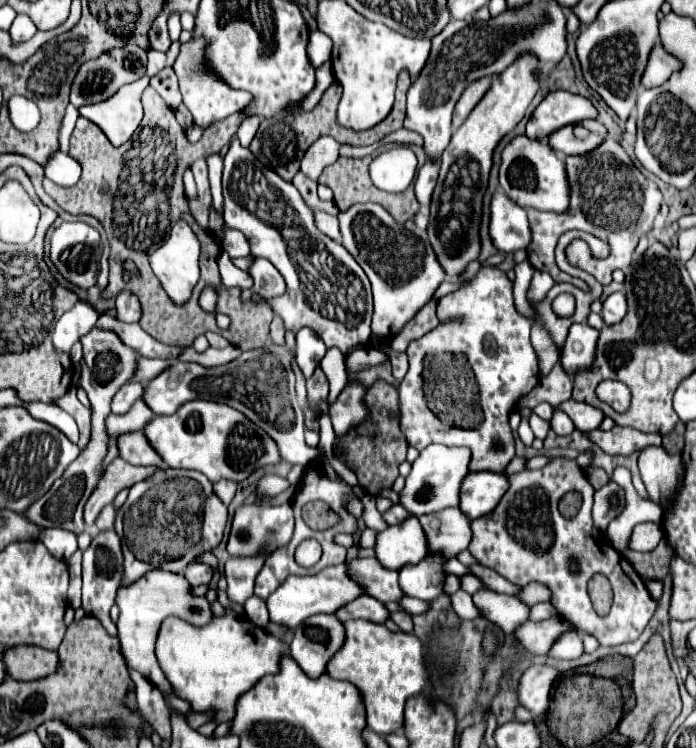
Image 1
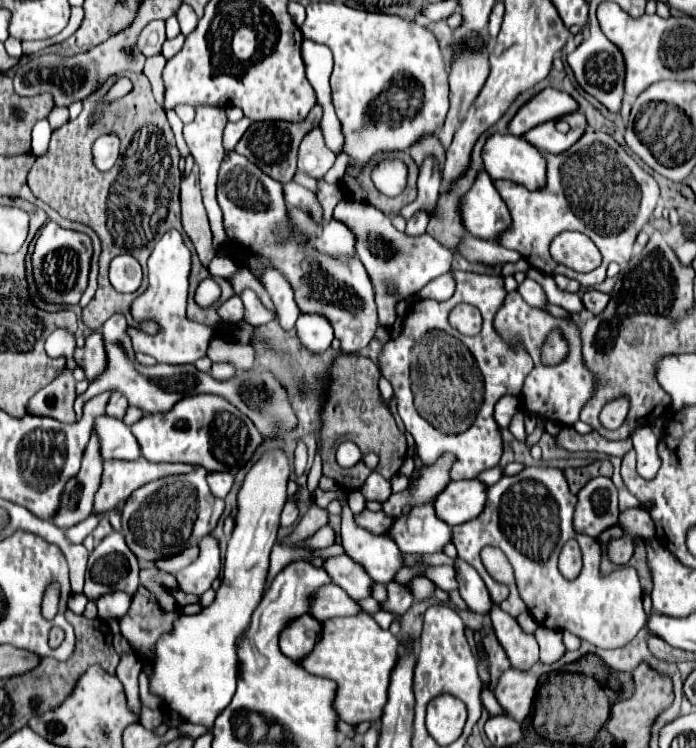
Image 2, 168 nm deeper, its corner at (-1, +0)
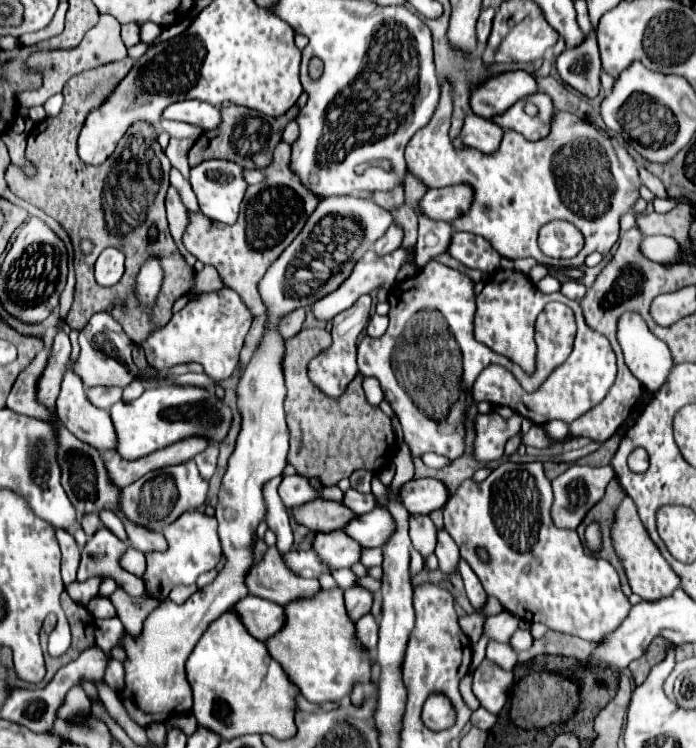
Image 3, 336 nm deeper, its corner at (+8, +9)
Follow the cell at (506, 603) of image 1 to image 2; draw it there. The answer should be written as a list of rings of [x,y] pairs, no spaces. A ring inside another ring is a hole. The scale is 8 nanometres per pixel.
[[[457,561],[457,579],[459,579],[459,593],[465,599],[465,603],[479,615],[489,615],[493,609],[493,599],[483,583],[483,579],[477,575],[473,567],[469,567],[465,561]]]

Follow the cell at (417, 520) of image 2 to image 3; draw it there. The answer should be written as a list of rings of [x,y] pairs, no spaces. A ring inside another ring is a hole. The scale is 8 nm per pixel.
[[[374,508],[352,518],[346,526],[342,526],[342,532],[354,538],[362,548],[378,548],[392,532],[392,516],[386,508]]]

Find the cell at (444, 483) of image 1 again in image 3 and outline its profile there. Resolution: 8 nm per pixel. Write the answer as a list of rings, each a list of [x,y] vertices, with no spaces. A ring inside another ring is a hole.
[[[350,488],[344,492],[342,504],[346,508],[350,508],[354,514],[364,514],[364,512],[376,508],[376,496],[374,494],[360,494],[360,492]]]

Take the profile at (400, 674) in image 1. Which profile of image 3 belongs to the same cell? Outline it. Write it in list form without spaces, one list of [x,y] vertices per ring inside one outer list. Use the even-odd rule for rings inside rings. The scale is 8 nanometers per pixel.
[[[320,590],[310,598],[298,598],[284,606],[286,622],[280,634],[264,640],[268,652],[284,668],[288,680],[314,704],[340,702],[356,682],[370,682],[372,658],[356,644],[354,622],[348,618],[342,590]]]

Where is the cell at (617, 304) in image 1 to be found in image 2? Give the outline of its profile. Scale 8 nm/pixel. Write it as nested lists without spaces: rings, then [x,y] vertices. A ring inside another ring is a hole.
[[[591,289],[591,291],[587,291],[587,293],[583,295],[583,305],[585,305],[585,309],[587,309],[591,315],[601,315],[601,313],[605,311],[609,299],[611,299],[611,297],[609,297],[607,293]]]

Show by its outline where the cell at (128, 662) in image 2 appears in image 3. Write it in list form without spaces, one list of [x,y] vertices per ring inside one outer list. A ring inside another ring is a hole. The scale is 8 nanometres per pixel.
[[[106,618],[96,620],[96,644],[110,656],[110,648],[114,648],[120,642],[120,636],[124,634],[124,626],[120,618]]]

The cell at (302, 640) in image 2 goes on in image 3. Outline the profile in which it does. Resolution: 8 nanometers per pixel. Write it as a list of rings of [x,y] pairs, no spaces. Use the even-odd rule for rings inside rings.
[[[244,596],[232,606],[232,612],[238,614],[240,622],[256,640],[264,642],[284,626],[284,610],[268,600],[256,596]]]

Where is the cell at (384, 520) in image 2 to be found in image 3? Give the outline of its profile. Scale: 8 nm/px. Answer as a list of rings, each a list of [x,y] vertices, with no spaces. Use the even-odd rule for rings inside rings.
[[[312,500],[292,510],[292,516],[298,524],[310,528],[312,532],[332,532],[344,526],[348,518],[354,518],[350,510],[344,510],[340,502],[332,500]]]

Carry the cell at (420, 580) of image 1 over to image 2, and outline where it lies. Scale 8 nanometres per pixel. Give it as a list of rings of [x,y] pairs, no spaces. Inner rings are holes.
[[[391,581],[387,585],[387,591],[389,591],[389,599],[383,603],[383,609],[387,609],[387,611],[403,615],[415,603],[415,597],[413,597],[411,589],[405,583]]]

